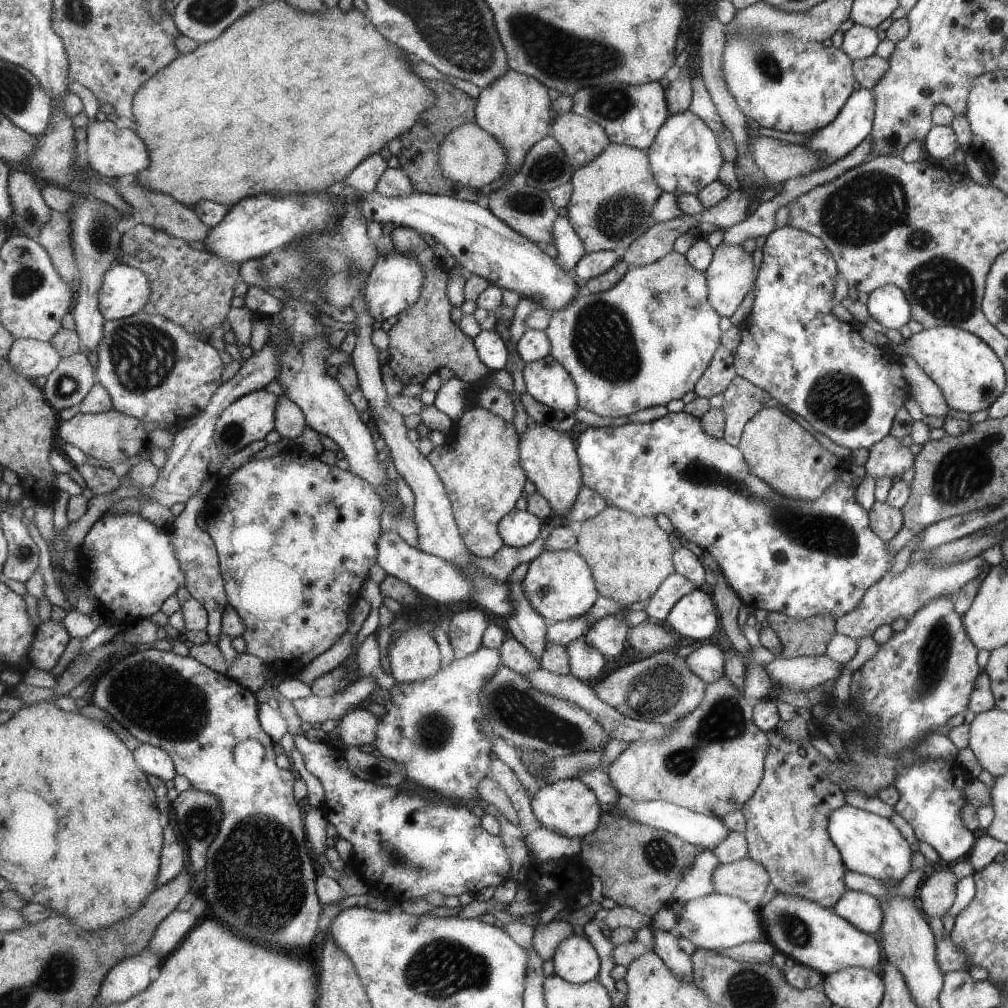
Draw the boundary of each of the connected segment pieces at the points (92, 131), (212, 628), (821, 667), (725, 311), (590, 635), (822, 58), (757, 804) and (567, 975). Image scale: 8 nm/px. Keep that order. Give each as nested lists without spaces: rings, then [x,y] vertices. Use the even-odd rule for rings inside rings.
[[[96,119],[90,122],[86,131],[87,137],[83,146],[91,172],[94,171],[107,181],[125,174],[135,175],[152,163],[148,144],[135,131],[118,128],[115,122]]]
[[[213,475],[201,485],[201,488],[194,494],[185,505],[184,511],[175,518],[175,521],[169,526],[172,534],[176,553],[180,560],[181,566],[186,574],[186,588],[191,596],[195,597],[208,610],[210,623],[206,628],[209,632],[209,641],[217,643],[222,634],[222,620],[227,606],[230,605],[228,594],[225,588],[225,579],[220,567],[220,556],[218,548],[213,537],[199,528],[197,518],[200,511],[206,512],[209,498],[217,489],[217,484],[222,481],[220,476]]]
[[[823,653],[817,656],[775,657],[764,669],[775,688],[786,686],[791,692],[804,693],[829,680],[835,681],[843,666]]]
[[[719,243],[712,250],[710,263],[704,272],[707,274],[708,300],[719,316],[727,318],[735,312],[743,296],[753,288],[753,280],[756,280],[751,254],[738,244]]]
[[[621,609],[613,614],[607,614],[595,621],[584,634],[586,641],[604,657],[621,652],[629,629],[627,621],[624,619],[626,612],[627,609]]]
[[[787,32],[757,35],[733,35],[725,33],[726,41],[722,52],[722,73],[735,102],[742,113],[755,120],[763,128],[781,132],[801,132],[806,136],[819,131],[832,122],[847,102],[853,90],[851,58],[840,48],[822,46],[821,43],[807,42]]]
[[[767,732],[768,745],[761,780],[755,792],[740,808],[746,820],[744,837],[749,856],[764,866],[777,893],[797,895],[825,908],[832,908],[847,889],[843,880],[845,868],[840,851],[833,846],[827,829],[833,810],[845,804],[843,791],[828,779],[826,769],[830,762],[811,745],[810,738],[802,741],[787,740],[780,733],[771,732]]]
[[[571,933],[566,936],[553,951],[551,958],[555,975],[570,983],[581,984],[597,977],[599,958],[593,946]]]

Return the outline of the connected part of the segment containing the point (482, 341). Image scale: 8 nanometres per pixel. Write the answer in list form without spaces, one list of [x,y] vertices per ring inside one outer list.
[[[483,329],[481,334],[474,338],[474,341],[481,360],[492,371],[505,369],[507,360],[509,360],[509,350],[507,350],[507,344],[499,332]]]

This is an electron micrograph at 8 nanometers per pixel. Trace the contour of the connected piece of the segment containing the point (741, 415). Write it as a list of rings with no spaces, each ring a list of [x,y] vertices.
[[[735,375],[723,390],[724,401],[720,409],[724,412],[724,435],[722,439],[736,446],[748,420],[765,407],[786,411],[763,389],[753,386],[748,380]]]

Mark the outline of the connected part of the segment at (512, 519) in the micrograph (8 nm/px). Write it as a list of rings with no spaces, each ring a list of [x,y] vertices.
[[[513,509],[500,522],[500,533],[506,545],[527,547],[540,534],[541,519],[528,510]]]

